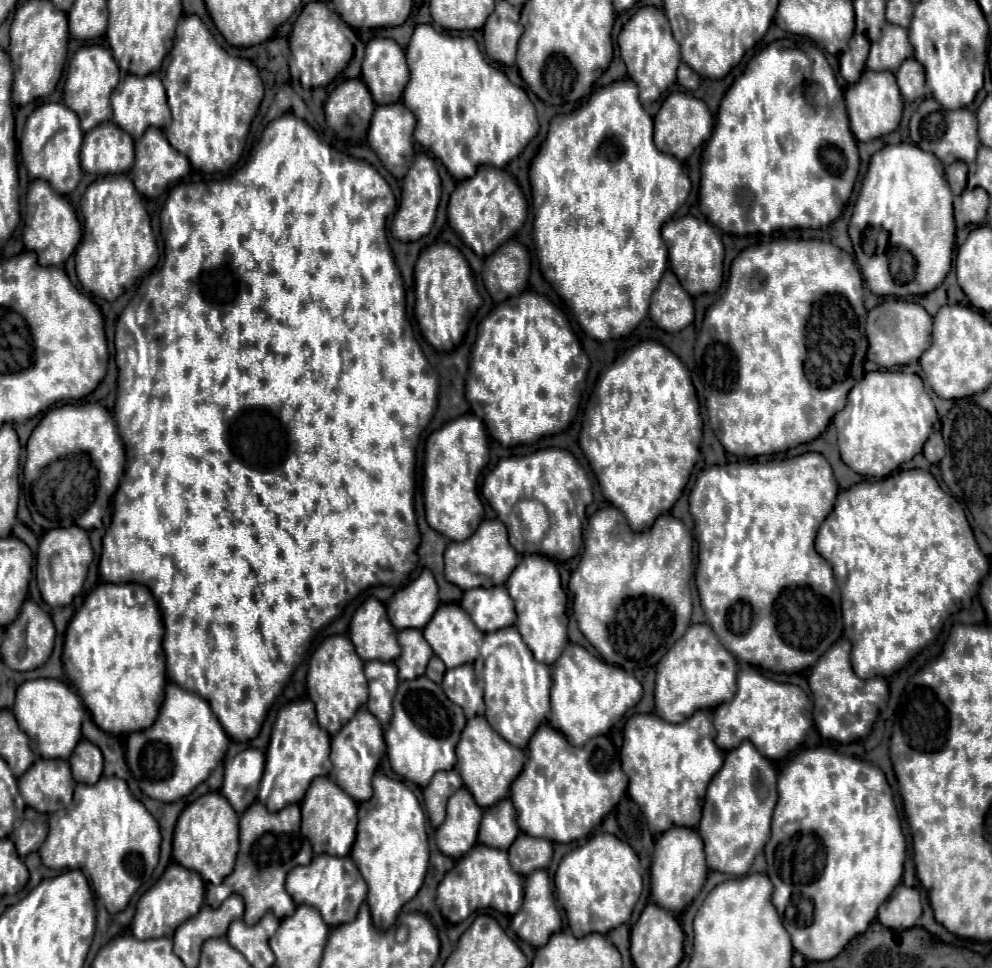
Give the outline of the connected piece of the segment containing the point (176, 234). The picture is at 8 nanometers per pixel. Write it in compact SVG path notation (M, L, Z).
M292 112L282 114L266 126L254 154L243 170L239 170L228 179L226 177L219 181L178 184L170 192L170 196L160 212L162 236L166 242L164 266L143 279L136 298L133 298L124 308L124 312L120 314L120 318L116 322L116 338L128 340L128 336L130 336L130 340L126 344L124 344L124 340L122 342L118 340L118 344L116 344L116 350L118 350L116 352L118 396L116 396L116 404L114 404L114 418L116 418L118 434L120 434L124 448L126 448L126 472L124 472L122 484L118 486L118 494L114 496L112 524L106 532L106 536L102 538L100 574L102 574L102 580L106 580L106 582L114 582L114 584L140 582L140 584L150 588L152 596L156 598L156 602L160 606L162 620L164 620L166 632L164 632L162 646L166 652L168 678L190 692L198 692L200 696L206 696L204 700L212 706L212 712L218 716L224 732L236 742L248 742L248 740L254 740L258 736L270 704L282 692L282 688L286 686L286 680L290 680L290 676L296 668L296 650L306 651L309 649L315 634L324 627L324 624L328 625L340 616L344 610L344 604L350 602L352 598L356 598L358 592L362 592L370 586L398 586L404 578L408 578L408 574L418 564L420 530L418 530L416 514L414 514L414 450L416 450L416 444L418 444L422 430L428 426L428 422L434 414L434 408L438 402L438 378L432 374L432 370L426 374L426 368L428 368L426 356L412 334L410 322L406 320L406 298L404 298L402 276L400 276L400 270L394 262L394 256L392 256L388 240L386 240L386 216L390 212L394 212L394 208L396 208L396 198L394 198L388 182L374 170L372 164L368 164L364 160L356 160L352 156L346 156L345 153L337 151L322 141L317 132L314 132L314 128L310 128L304 120L296 118Z

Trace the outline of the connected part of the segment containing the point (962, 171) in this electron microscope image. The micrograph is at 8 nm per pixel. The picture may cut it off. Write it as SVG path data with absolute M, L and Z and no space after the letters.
M954 162L946 166L946 180L954 196L960 196L962 190L966 188L966 174L968 174L968 166L964 162Z

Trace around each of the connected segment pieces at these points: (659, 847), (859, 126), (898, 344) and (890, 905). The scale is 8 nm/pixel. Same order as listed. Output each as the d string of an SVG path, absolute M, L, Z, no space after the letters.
M670 828L662 836L658 836L650 866L650 884L652 884L652 900L668 912L682 912L692 898L700 892L706 880L708 868L704 860L704 844L696 830L692 828Z
M864 70L862 78L846 90L846 110L850 118L850 128L860 142L876 140L894 132L902 118L902 96L892 72L870 72Z
M906 300L884 302L868 312L866 336L868 336L868 360L876 362L878 366L892 368L892 366L914 364L922 356L922 352L928 350L932 344L930 342L932 316L916 302L906 302Z
M900 884L878 910L878 922L890 930L908 930L922 916L920 892Z

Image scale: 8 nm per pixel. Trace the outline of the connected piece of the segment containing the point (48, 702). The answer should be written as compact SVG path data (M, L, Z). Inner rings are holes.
M38 678L20 684L12 712L18 720L18 726L30 736L30 748L38 757L68 760L82 738L82 718L86 708L80 696L60 680Z

